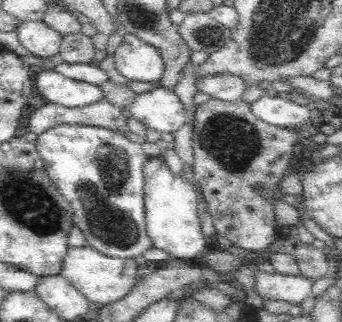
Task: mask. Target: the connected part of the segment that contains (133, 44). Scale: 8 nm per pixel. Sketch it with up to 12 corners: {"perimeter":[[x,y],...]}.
{"perimeter":[[129,33],[114,50],[114,66],[129,81],[157,85],[163,59]]}

